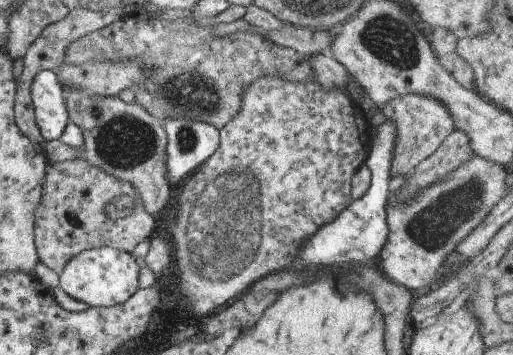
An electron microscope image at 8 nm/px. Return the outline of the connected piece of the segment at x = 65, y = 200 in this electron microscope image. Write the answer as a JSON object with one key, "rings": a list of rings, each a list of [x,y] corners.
{"rings":[[[83,157],[46,166],[42,200],[34,211],[34,246],[38,261],[59,275],[62,267],[82,251],[105,246],[129,253],[137,243],[150,239],[158,227],[158,218],[146,212],[138,191],[128,181],[107,175]]]}

